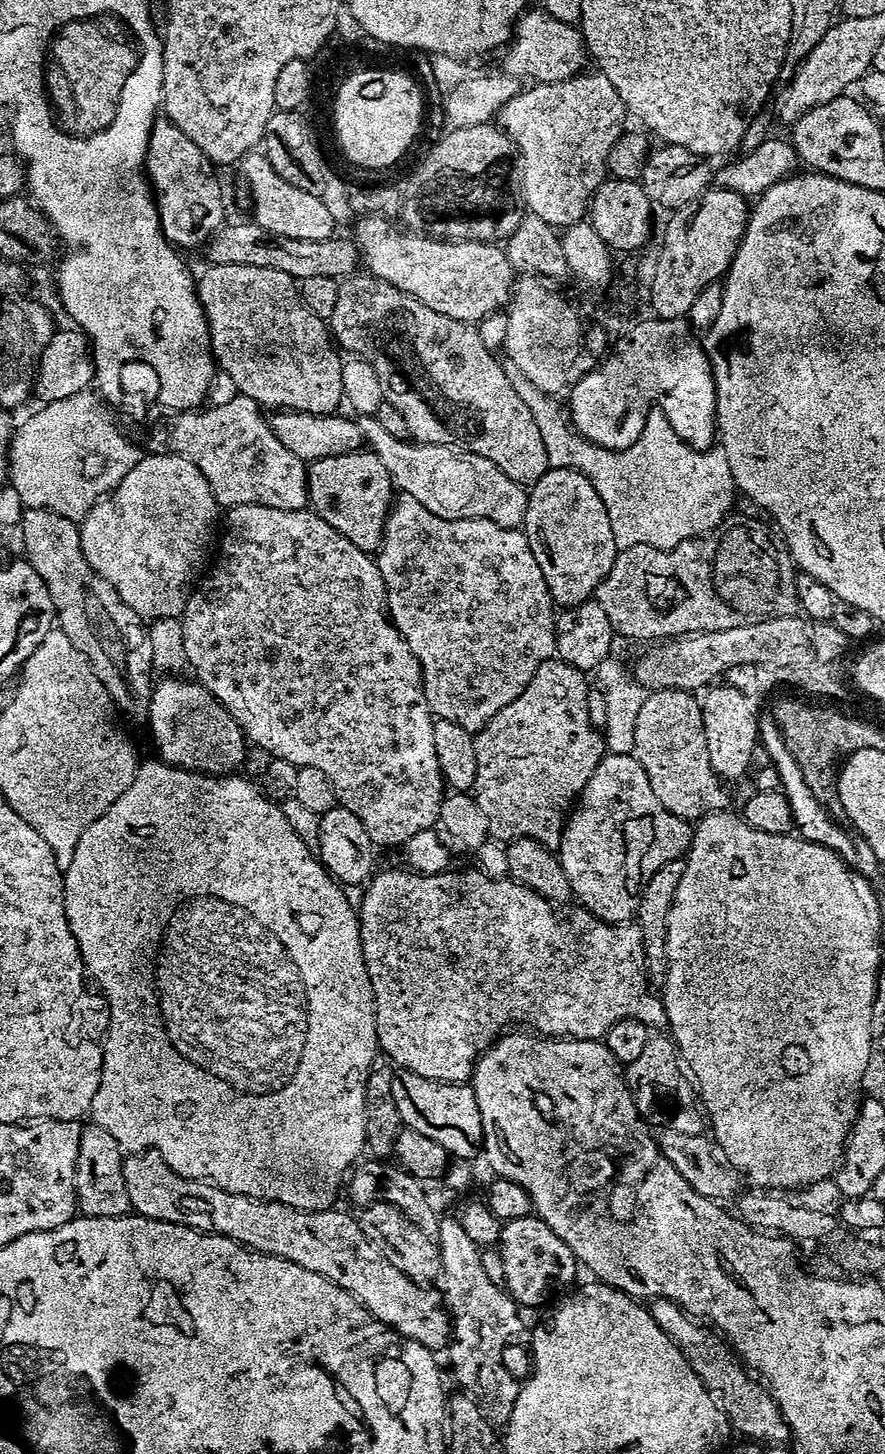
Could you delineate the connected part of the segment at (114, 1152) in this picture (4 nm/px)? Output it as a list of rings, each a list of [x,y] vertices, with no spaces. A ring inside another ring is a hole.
[[[88,1122],[80,1129],[78,1162],[76,1163],[76,1206],[85,1216],[118,1218],[129,1215],[132,1203],[126,1194],[126,1178],[122,1178],[125,1153],[114,1137],[102,1126]]]

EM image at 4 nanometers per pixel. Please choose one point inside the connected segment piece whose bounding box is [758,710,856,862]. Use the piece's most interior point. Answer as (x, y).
(810, 819)

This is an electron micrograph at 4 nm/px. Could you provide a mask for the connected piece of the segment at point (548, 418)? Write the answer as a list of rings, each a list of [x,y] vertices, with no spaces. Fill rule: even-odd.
[[[505,359],[503,365],[506,378],[510,378],[510,386],[514,386],[518,398],[522,398],[522,402],[530,406],[530,414],[534,414],[534,423],[538,426],[539,437],[545,446],[548,467],[573,468],[575,472],[590,478],[598,490],[598,498],[602,498],[606,506],[606,514],[610,514],[610,530],[614,530],[617,549],[639,544],[671,548],[693,534],[711,532],[733,511],[732,503],[738,497],[738,489],[730,474],[730,462],[726,462],[724,449],[719,446],[703,450],[690,447],[682,438],[678,438],[678,434],[674,434],[674,426],[670,426],[666,414],[660,408],[649,407],[648,415],[639,425],[631,445],[619,450],[603,448],[591,444],[585,436],[569,427],[561,405],[560,408],[556,405],[555,395],[538,390],[538,386],[534,386],[534,382],[530,382],[530,378],[526,378],[526,374],[522,374],[522,370],[518,370],[512,360]]]

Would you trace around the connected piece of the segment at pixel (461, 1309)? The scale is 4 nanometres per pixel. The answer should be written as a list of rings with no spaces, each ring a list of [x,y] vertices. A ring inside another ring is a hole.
[[[459,1219],[439,1221],[434,1239],[440,1250],[440,1271],[444,1288],[442,1299],[452,1326],[446,1353],[452,1359],[452,1372],[467,1395],[479,1401],[480,1410],[493,1429],[503,1429],[508,1423],[512,1403],[516,1400],[518,1380],[506,1373],[496,1373],[500,1351],[511,1344],[525,1343],[526,1328],[520,1317],[521,1309],[501,1285],[486,1278],[480,1261],[481,1251],[460,1225]]]

